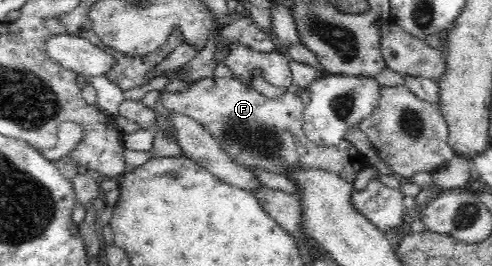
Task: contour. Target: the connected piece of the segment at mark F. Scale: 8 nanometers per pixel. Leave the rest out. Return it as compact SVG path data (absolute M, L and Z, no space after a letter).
M212 77L189 84L184 91L160 92L160 101L172 113L180 113L198 121L212 135L221 149L251 172L265 170L287 174L296 168L333 173L353 184L368 161L349 140L337 146L320 147L303 132L305 104L303 96L286 92L279 98L267 98L254 88L232 77Z

